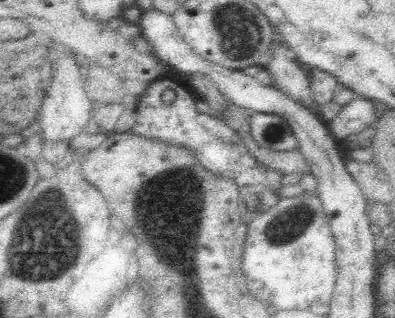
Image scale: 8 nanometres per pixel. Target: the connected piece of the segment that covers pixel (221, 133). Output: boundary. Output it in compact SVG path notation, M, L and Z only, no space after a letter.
M170 75L164 76L151 82L145 93L138 96L134 112L136 122L130 132L168 146L190 150L196 161L213 176L233 180L239 190L239 219L244 224L247 225L259 214L272 208L288 193L283 188L282 176L274 170L262 167L253 159L238 133L210 110L200 108L193 86L190 90L184 90L182 82L174 82Z

